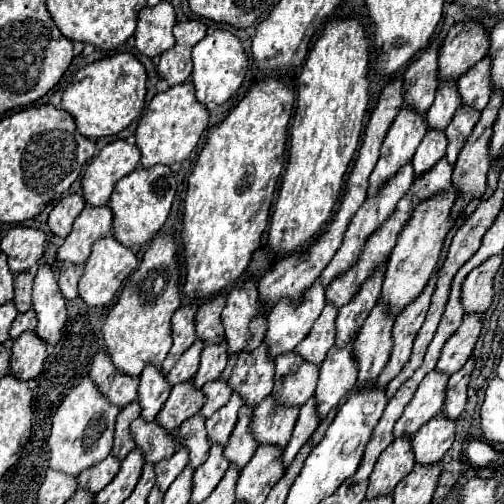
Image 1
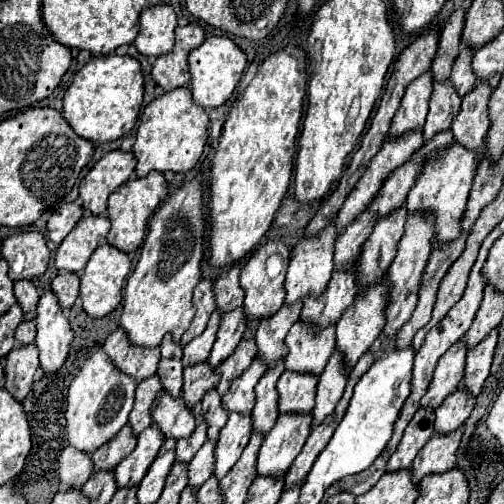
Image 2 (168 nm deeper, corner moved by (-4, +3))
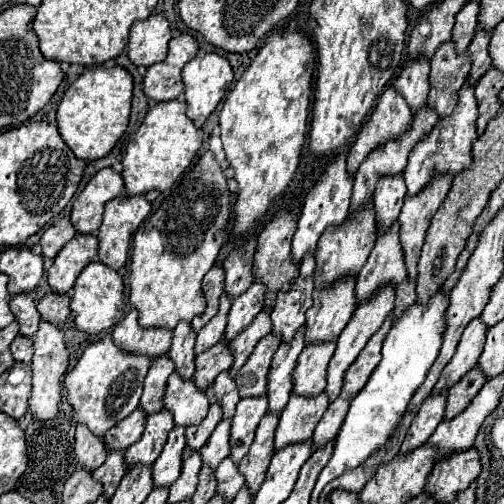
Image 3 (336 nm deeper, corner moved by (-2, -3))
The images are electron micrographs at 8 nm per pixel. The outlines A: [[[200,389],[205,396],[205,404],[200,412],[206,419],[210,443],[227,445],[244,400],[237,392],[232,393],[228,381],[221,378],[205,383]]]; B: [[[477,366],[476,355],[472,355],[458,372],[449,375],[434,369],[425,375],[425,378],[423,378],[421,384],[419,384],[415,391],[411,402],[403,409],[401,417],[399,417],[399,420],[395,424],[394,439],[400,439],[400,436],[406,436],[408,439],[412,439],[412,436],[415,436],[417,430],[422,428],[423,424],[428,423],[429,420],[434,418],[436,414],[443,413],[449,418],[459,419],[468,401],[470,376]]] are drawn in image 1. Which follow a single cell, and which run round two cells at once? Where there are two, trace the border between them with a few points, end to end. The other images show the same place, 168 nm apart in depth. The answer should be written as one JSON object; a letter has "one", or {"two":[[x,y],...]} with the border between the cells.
{"A":{"two":[[232,393],[226,402],[206,419]]},"B":{"two":[[450,375],[447,381],[442,412]]}}

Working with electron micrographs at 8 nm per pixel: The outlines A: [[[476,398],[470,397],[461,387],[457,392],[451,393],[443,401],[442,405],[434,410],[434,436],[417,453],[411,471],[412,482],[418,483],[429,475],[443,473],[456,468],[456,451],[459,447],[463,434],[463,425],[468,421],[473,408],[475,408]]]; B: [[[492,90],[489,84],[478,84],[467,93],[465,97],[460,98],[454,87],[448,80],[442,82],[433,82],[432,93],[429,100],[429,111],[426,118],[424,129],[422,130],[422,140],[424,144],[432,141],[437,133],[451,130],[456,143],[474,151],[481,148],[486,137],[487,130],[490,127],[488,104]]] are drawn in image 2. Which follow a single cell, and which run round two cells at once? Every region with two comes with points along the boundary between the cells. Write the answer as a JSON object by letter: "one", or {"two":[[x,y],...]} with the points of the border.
{"A":{"two":[[461,428],[459,427],[449,435],[435,435]]},"B":{"two":[[462,98],[459,108],[452,118],[450,129]]}}

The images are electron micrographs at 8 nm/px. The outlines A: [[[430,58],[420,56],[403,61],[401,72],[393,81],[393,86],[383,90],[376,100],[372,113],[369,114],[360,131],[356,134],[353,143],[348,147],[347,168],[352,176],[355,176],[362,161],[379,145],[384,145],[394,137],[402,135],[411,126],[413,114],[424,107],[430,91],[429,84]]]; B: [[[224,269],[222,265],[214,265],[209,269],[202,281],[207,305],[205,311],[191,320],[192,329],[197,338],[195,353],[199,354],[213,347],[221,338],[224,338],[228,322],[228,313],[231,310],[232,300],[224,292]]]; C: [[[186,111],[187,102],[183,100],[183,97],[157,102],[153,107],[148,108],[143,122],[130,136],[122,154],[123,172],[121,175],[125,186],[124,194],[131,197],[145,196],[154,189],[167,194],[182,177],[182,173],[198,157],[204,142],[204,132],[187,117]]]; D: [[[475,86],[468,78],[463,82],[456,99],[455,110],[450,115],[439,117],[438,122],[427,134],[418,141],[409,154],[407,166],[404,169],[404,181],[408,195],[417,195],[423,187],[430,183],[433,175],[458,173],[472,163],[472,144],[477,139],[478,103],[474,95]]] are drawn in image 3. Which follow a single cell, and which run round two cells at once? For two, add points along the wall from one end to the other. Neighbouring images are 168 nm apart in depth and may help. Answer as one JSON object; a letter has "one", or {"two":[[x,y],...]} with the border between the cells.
{"A":{"two":[[391,86],[402,95],[407,106],[414,113]]},"B":{"two":[[223,291],[219,297],[217,311],[196,332]]},"C":"one","D":"one"}

